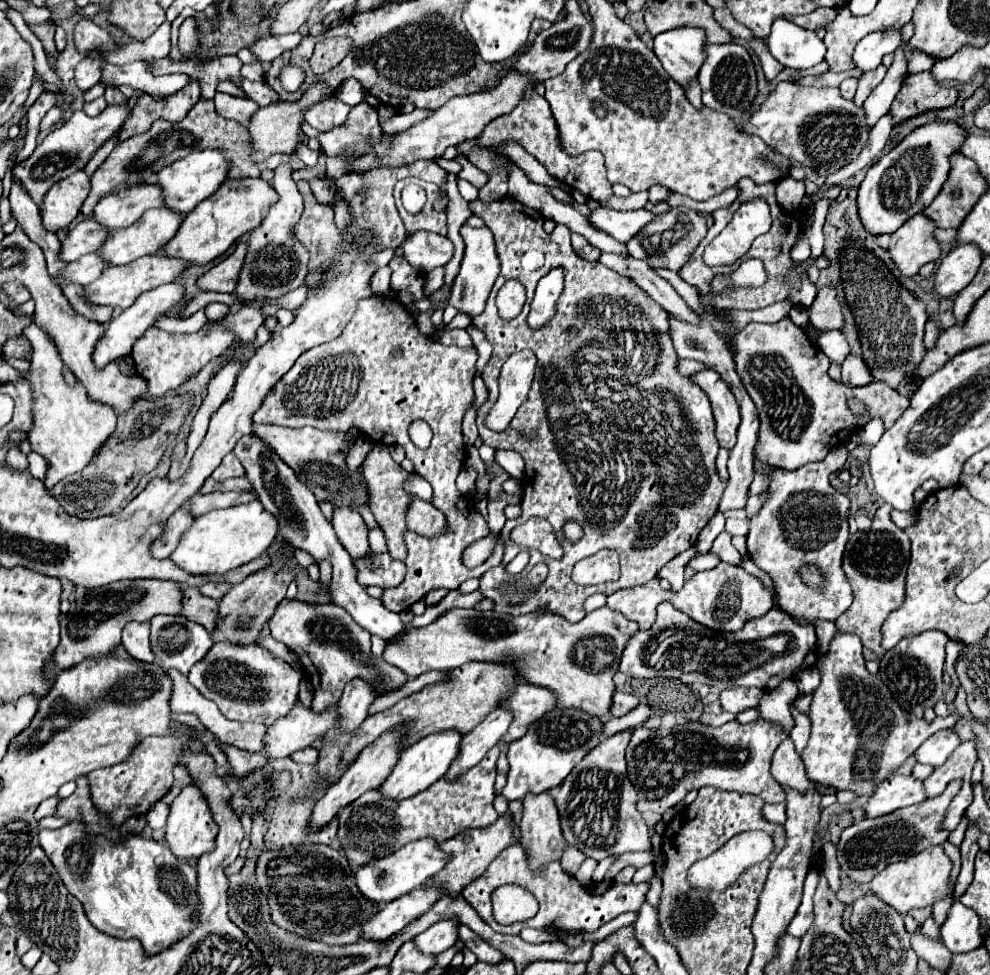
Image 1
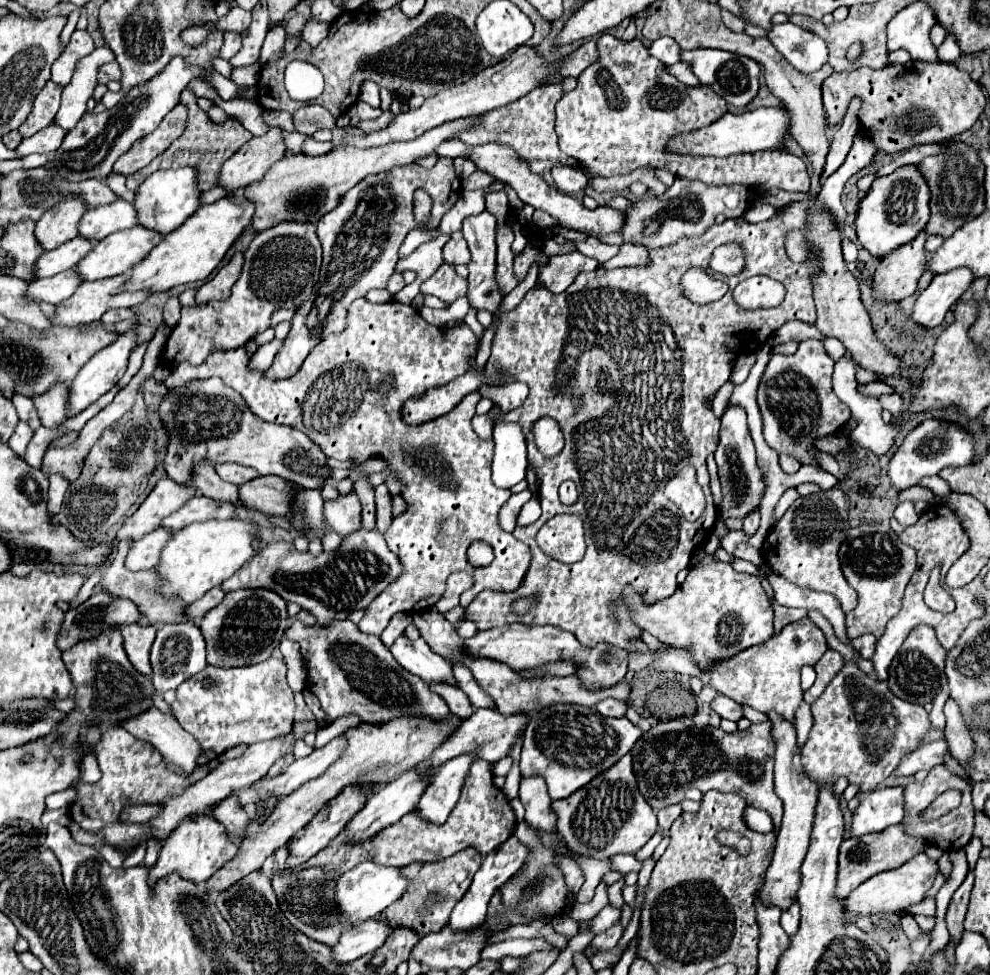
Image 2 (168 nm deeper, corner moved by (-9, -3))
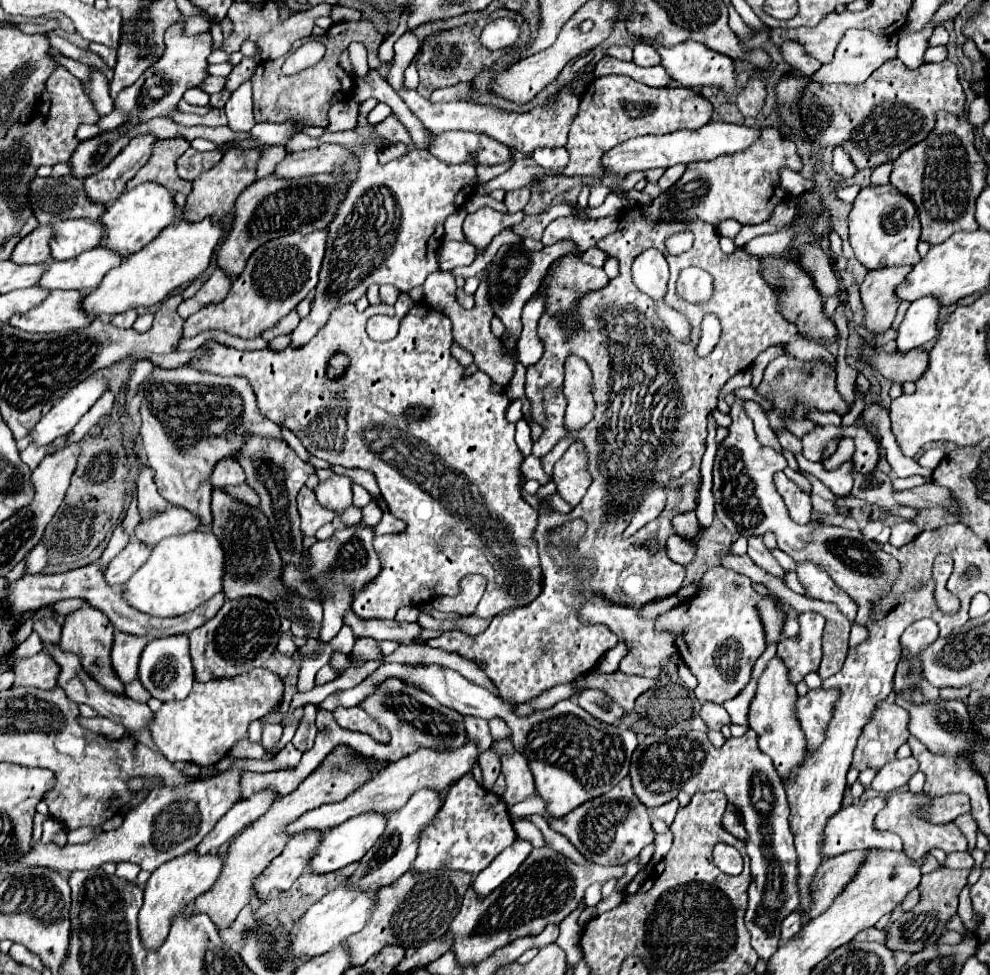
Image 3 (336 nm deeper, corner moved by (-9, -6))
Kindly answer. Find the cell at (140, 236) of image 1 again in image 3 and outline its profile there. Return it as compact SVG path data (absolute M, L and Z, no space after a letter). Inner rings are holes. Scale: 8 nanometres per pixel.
M95 247L87 253L81 253L75 259L53 261L45 269L43 277L37 281L41 289L71 289L71 291L91 291L95 289L103 275L121 265L121 257L105 247Z

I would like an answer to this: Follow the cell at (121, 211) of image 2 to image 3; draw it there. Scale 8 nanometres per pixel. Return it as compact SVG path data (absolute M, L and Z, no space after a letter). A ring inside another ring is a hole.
M71 219L71 221L55 221L51 225L53 237L49 241L51 259L65 261L81 255L99 245L103 237L103 225L99 221L89 219Z

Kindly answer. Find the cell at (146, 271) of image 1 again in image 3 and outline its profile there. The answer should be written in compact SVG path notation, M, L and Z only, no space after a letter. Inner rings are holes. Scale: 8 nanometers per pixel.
M53 291L35 309L11 317L9 325L29 333L61 333L87 327L93 317L79 309L81 299L81 291Z

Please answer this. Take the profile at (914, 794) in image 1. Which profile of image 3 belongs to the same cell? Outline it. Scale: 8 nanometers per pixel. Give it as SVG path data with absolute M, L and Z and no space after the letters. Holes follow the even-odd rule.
M873 797L867 801L857 801L849 807L839 809L839 813L835 813L835 817L831 817L831 821L827 821L825 833L823 833L823 859L829 857L837 857L855 849L895 849L901 851L903 843L897 835L891 831L877 831L873 827L873 819L877 815L877 811L881 811L885 805L883 797Z

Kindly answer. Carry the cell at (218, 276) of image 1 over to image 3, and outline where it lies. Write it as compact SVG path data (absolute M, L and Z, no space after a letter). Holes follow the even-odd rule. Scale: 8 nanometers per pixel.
M215 269L215 273L211 275L211 279L207 279L203 283L203 287L191 299L185 299L179 305L179 315L183 319L187 319L189 315L193 315L195 311L203 309L205 305L223 301L223 297L229 293L229 287L231 287L231 279L221 269Z

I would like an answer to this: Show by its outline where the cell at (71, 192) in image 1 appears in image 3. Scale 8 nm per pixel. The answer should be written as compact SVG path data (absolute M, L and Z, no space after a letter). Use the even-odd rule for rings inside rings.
M47 225L37 227L33 233L29 233L23 241L17 243L9 261L17 265L43 263L49 257L49 239L51 239L51 227Z

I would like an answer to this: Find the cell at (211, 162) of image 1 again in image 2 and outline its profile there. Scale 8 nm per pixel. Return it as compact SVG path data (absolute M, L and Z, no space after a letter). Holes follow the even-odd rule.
M187 166L187 168L177 168L177 170L157 170L157 172L153 172L137 188L135 206L139 210L139 224L153 228L161 234L169 234L171 230L179 228L201 206L197 170Z

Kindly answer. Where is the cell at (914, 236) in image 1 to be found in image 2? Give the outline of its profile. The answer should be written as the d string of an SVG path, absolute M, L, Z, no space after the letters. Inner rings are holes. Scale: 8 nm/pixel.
M921 230L917 238L899 246L891 256L881 260L873 276L877 298L903 300L917 290L919 278L927 266L925 240L927 240L927 232Z

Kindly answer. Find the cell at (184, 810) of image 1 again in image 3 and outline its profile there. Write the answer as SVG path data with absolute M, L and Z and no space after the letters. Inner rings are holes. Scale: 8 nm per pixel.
M185 853L181 857L175 857L167 863L163 863L159 869L155 869L149 877L149 881L145 883L143 889L143 907L139 911L137 923L139 923L139 937L143 941L143 945L147 945L147 949L159 949L159 945L163 945L163 941L167 939L167 933L171 929L171 921L175 915L179 915L181 911L187 909L189 903L193 903L199 895L207 893L213 883L217 881L219 873L223 867L223 857L219 855L195 855Z

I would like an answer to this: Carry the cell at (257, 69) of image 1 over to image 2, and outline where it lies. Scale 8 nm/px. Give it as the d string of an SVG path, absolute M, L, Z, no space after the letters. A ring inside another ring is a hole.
M249 64L249 66L241 66L241 68L233 68L231 80L235 80L239 86L255 86L257 80L259 80L259 72L261 72L259 64Z

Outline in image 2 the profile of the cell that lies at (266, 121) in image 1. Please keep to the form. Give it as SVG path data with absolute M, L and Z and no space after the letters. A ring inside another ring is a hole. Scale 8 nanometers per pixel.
M271 126L267 134L251 138L245 146L241 146L221 168L221 186L225 186L229 192L249 186L249 182L257 182L263 178L263 174L279 162L279 158L285 158L287 148L283 140L285 132L277 126Z

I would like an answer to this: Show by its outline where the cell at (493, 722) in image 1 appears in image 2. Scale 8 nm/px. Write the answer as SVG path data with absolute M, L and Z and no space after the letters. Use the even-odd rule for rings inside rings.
M461 754L459 758L451 758L439 766L437 776L417 804L417 810L425 820L435 824L443 824L447 820L449 812L459 800L463 782L467 780L467 770L471 770L475 760L479 760L477 754Z

